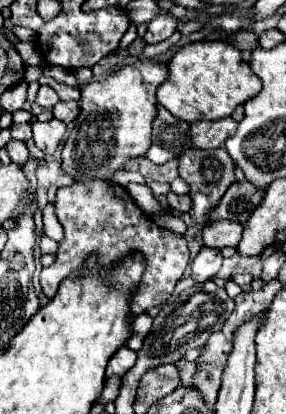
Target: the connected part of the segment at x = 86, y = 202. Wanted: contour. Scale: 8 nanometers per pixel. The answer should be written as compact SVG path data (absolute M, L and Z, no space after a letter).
M92 181L92 183L74 183L70 187L62 187L56 193L56 217L64 227L64 241L60 241L58 255L54 263L40 273L40 285L42 293L46 297L54 297L58 291L58 285L76 273L76 269L82 265L84 257L90 253L98 253L100 261L104 265L116 261L118 257L124 257L132 251L140 251L146 261L146 273L142 275L138 293L132 301L132 313L144 313L152 307L158 307L166 303L178 279L184 275L186 265L190 261L190 253L186 247L186 239L182 235L170 233L168 229L158 227L140 207L132 201L126 187L108 183L108 181Z

